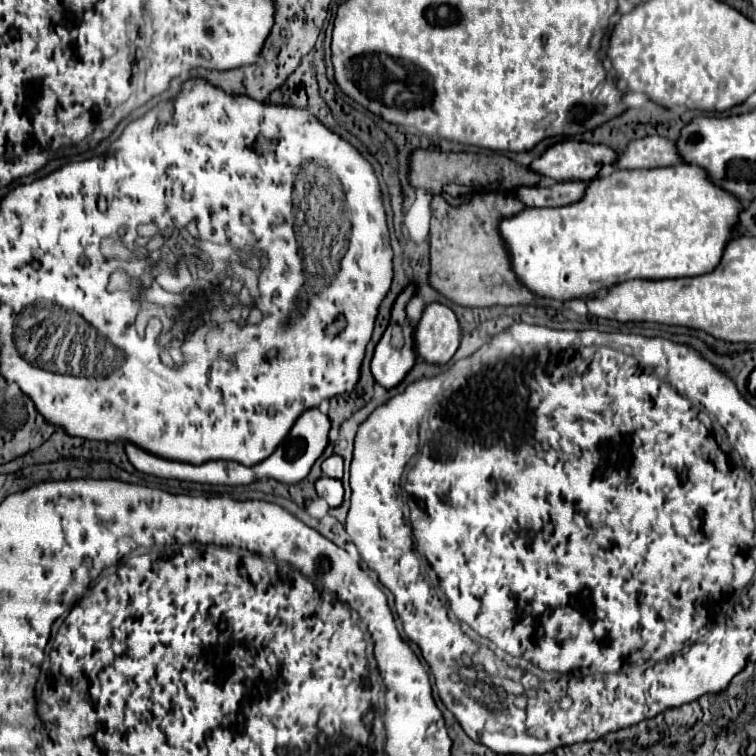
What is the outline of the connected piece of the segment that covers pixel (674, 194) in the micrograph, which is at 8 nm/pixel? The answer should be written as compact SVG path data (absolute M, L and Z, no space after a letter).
M682 163L682 165L672 165L672 167L638 169L638 171L618 169L610 175L606 175L606 177L600 175L600 177L588 181L584 197L576 203L570 203L570 205L564 205L564 207L548 207L548 209L524 209L518 215L502 217L500 223L498 223L498 233L502 237L502 243L504 243L508 257L512 261L512 271L514 271L516 279L540 299L556 299L560 303L568 303L568 301L574 301L574 299L586 299L590 295L596 295L600 289L618 285L618 283L628 281L628 279L654 281L654 279L670 279L670 277L696 277L696 275L708 273L710 269L714 269L718 265L718 259L722 257L722 247L730 241L730 237L734 237L730 227L734 227L734 219L738 219L740 209L742 209L742 205L730 193L722 191L720 187L714 187L710 183L710 179L706 179L706 173L700 167L694 167L694 165Z

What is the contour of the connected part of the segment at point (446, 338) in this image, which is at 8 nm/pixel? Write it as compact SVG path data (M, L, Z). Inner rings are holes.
M430 303L414 331L414 351L430 365L446 365L460 343L460 327L452 309Z

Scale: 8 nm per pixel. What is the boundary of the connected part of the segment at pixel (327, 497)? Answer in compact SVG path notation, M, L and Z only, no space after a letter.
M320 477L320 479L316 481L316 491L318 491L318 495L320 495L330 507L338 507L338 505L342 503L344 487L342 487L342 481L338 481L338 479Z

